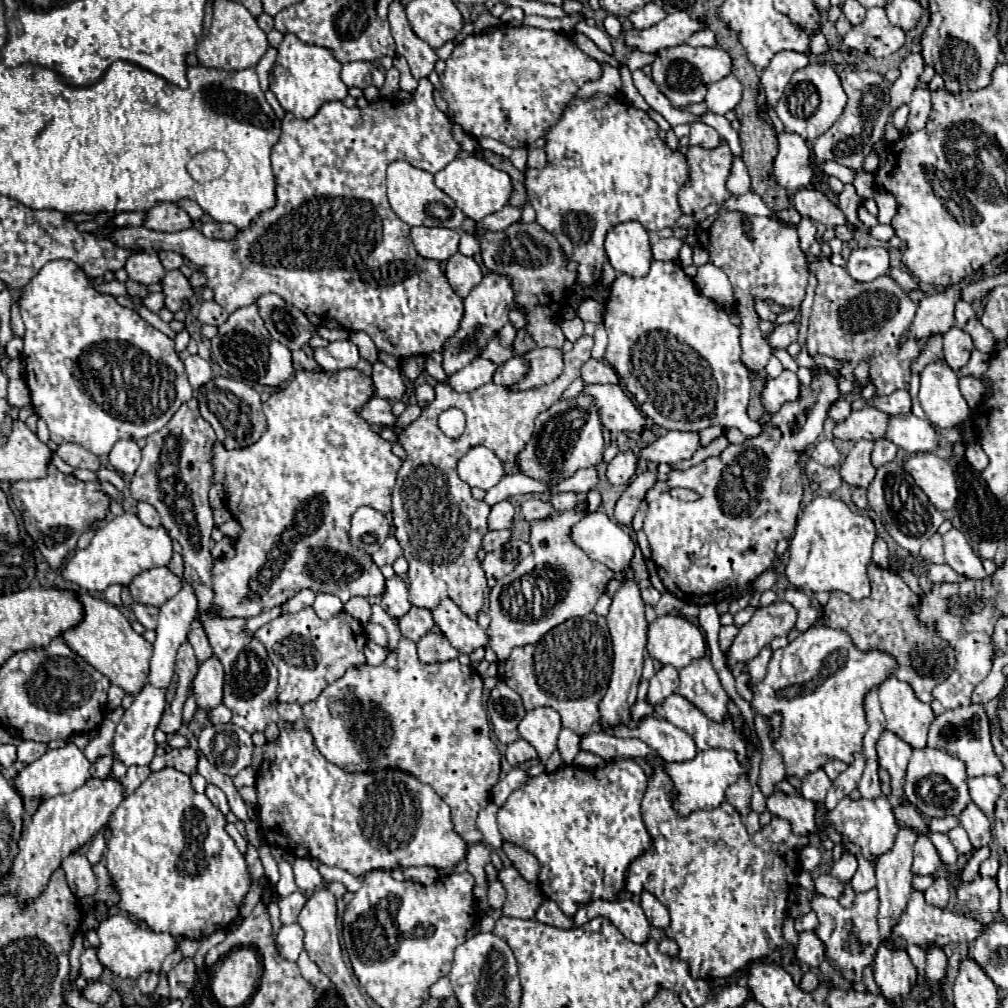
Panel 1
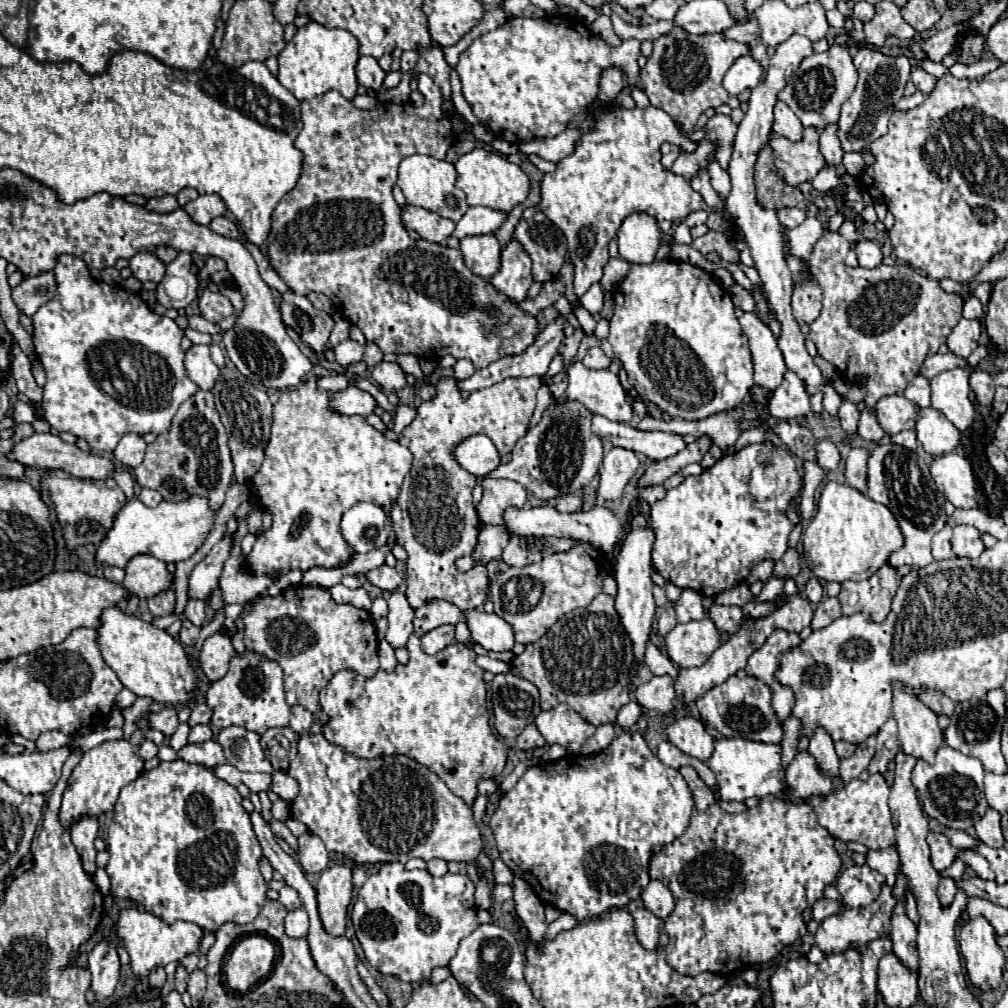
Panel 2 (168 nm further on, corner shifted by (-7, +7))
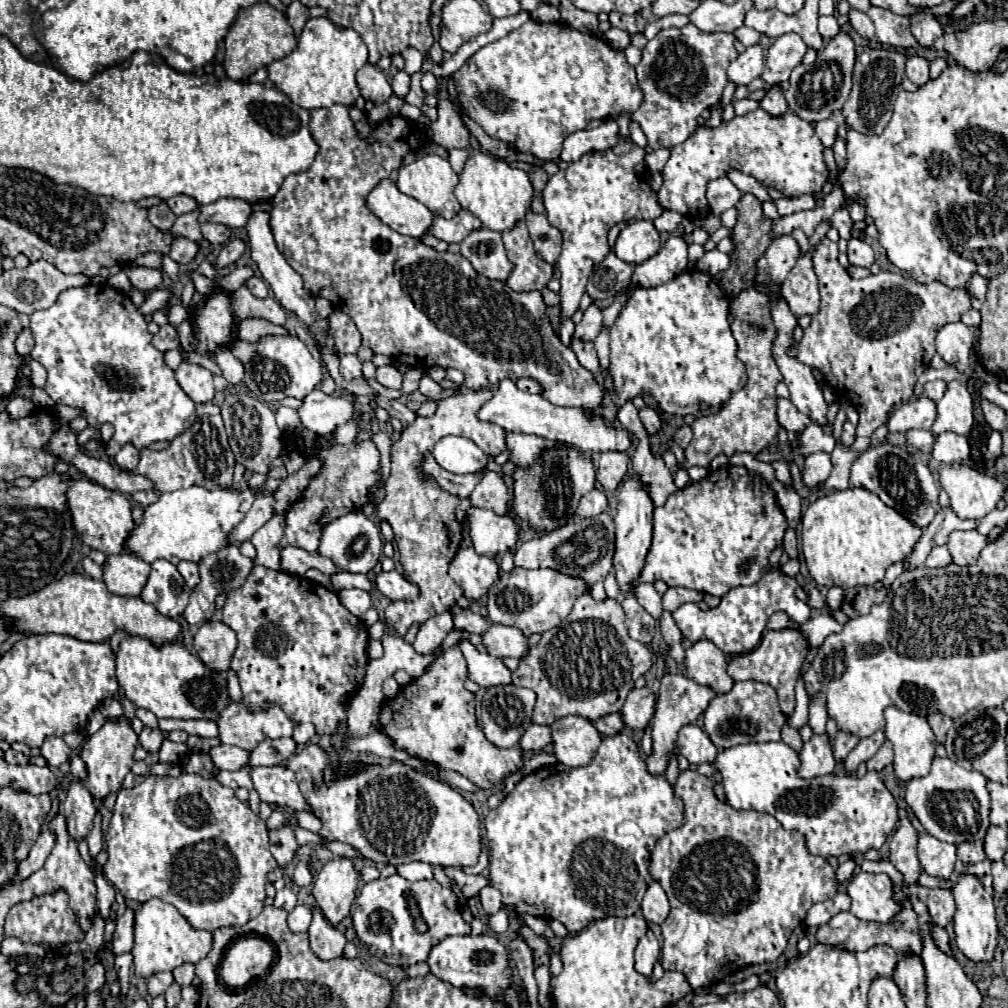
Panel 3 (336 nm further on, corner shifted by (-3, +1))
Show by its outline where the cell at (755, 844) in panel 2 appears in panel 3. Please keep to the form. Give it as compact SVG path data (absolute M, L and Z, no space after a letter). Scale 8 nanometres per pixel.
M683 770L679 772L679 778L675 782L675 794L681 796L683 804L685 804L685 824L669 834L665 834L655 850L651 852L651 866L649 866L649 874L655 882L661 884L661 888L667 892L669 904L671 904L671 914L667 916L667 920L661 924L661 934L663 934L663 946L661 946L661 958L663 958L663 968L665 970L673 970L673 972L683 972L687 976L687 982L691 984L691 988L699 988L699 986L713 986L717 982L721 982L725 976L735 974L739 970L743 970L745 966L751 964L761 964L761 962L773 962L777 960L783 950L787 948L787 942L793 934L793 930L803 922L803 918L807 916L809 908L817 902L829 900L831 896L837 894L839 890L839 882L835 876L835 870L831 868L831 864L827 862L827 858L823 856L813 856L811 852L807 852L807 844L805 844L805 836L799 830L785 830L771 814L767 812L755 812L755 810L735 810L725 802L719 802L713 794L713 786L715 782L721 780L719 774L715 774L713 778L705 778L701 776L697 770Z

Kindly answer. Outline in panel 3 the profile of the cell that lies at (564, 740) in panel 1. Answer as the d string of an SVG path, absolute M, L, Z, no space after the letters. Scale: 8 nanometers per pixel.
M687 724L679 730L679 738L677 738L677 748L679 754L683 754L691 764L699 766L703 762L713 764L715 756L717 756L717 748L715 744L709 740L709 736L695 724Z

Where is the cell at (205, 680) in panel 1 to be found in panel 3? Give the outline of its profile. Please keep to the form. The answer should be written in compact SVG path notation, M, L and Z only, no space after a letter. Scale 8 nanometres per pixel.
M219 620L205 622L193 640L197 656L203 660L205 668L211 668L211 672L229 670L235 646L237 646L235 632Z

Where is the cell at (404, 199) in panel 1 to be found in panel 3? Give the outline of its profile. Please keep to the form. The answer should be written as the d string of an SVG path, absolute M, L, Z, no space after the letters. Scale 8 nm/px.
M429 154L429 156L423 156L423 158L419 158L419 160L403 166L403 168L399 170L397 188L399 188L403 194L407 194L407 196L419 200L421 204L425 204L431 212L441 214L443 218L451 220L451 218L461 210L457 198L453 196L453 188L457 186L457 182L459 182L459 178L457 178L457 174L455 174L455 170L451 168L449 160L445 160L445 158L441 158L441 156L435 156L435 154Z

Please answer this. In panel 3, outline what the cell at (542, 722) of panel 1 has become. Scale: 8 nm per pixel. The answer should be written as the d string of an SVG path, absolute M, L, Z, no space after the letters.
M563 716L551 724L553 754L565 766L585 766L593 760L601 736L597 728L581 716Z

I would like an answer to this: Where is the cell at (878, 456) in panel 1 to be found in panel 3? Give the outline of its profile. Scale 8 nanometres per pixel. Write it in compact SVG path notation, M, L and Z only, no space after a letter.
M909 430L905 436L905 448L909 454L929 454L933 448L933 432L929 430Z

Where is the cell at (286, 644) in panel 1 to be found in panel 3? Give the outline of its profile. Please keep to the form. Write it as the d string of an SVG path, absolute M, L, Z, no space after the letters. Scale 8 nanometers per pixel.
M255 566L245 584L235 592L229 592L221 612L223 622L237 634L237 648L231 660L231 668L239 676L243 700L247 706L257 712L261 710L263 702L277 702L293 724L311 722L315 724L319 736L335 734L339 722L347 718L351 698L363 684L369 664L367 628L357 616L347 612L337 594L303 576Z

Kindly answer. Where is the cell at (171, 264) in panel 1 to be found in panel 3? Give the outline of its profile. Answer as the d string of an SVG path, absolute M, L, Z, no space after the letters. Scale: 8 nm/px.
M147 252L147 254L139 256L139 258L135 260L135 264L137 264L137 266L147 266L147 268L157 268L157 270L161 270L161 254L159 254L159 252Z

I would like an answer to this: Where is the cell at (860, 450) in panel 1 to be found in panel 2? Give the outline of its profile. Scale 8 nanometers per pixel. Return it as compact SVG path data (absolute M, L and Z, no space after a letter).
M827 230L827 232L823 234L823 238L819 238L819 242L815 244L815 250L813 250L811 260L809 260L809 270L811 270L811 274L815 274L815 280L817 280L819 286L823 288L823 310L821 310L819 318L811 322L809 338L813 338L813 342L815 342L817 350L819 350L819 356L825 358L827 362L831 362L831 364L837 368L837 372L843 376L843 380L847 380L849 384L859 384L859 386L863 386L863 388L867 390L867 394L865 394L865 410L861 412L861 420L859 420L857 434L859 434L863 440L867 440L867 442L879 442L879 440L885 436L885 432L883 432L883 428L879 426L879 422L877 422L877 418L875 418L873 406L875 406L883 396L903 394L903 392L905 392L907 384L919 374L919 368L921 368L923 360L925 360L929 354L935 354L935 352L939 350L939 346L945 342L945 338L947 338L947 334L951 332L951 328L961 320L963 298L961 298L959 294L947 294L947 292L939 286L939 280L927 278L927 276L923 276L921 272L917 272L917 270L913 270L911 266L905 266L905 264L895 264L895 266L879 264L879 266L875 266L875 268L849 268L849 266L843 264L847 252L849 252L849 242L847 242L839 232L829 232L829 230Z

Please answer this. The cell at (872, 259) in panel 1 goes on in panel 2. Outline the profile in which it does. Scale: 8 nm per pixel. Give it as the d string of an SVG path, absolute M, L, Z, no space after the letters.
M859 240L853 250L855 250L857 258L859 258L859 266L863 266L863 268L875 268L875 266L881 264L883 254L881 254L881 248L875 242L871 242L871 240Z

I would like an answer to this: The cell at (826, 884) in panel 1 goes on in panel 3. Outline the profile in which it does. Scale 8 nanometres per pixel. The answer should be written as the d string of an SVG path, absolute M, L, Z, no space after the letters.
M857 872L851 880L845 882L845 890L849 894L851 912L859 920L875 920L875 922L891 922L895 912L901 910L893 896L893 882L887 874L867 874Z

